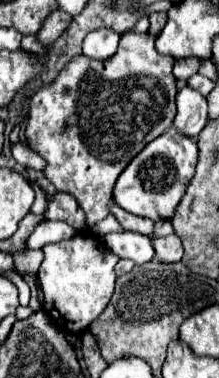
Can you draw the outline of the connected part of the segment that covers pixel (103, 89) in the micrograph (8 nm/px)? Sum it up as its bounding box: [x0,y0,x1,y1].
[25,33,175,233]

